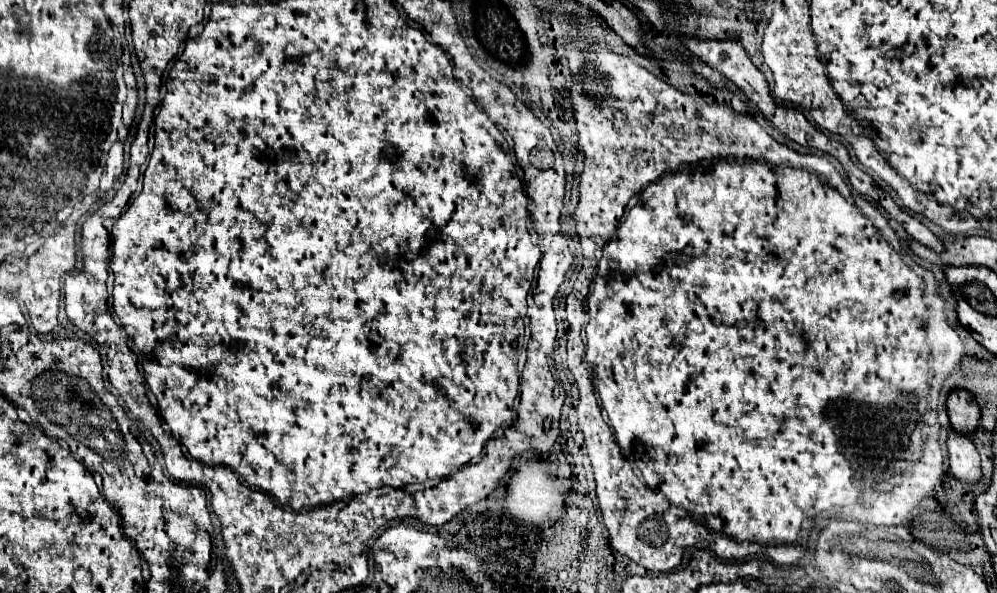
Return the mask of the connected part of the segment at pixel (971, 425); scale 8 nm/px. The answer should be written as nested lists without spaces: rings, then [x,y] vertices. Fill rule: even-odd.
[[[953,391],[947,399],[947,411],[955,431],[961,431],[961,435],[973,435],[973,431],[977,431],[981,411],[975,397],[969,391]]]

